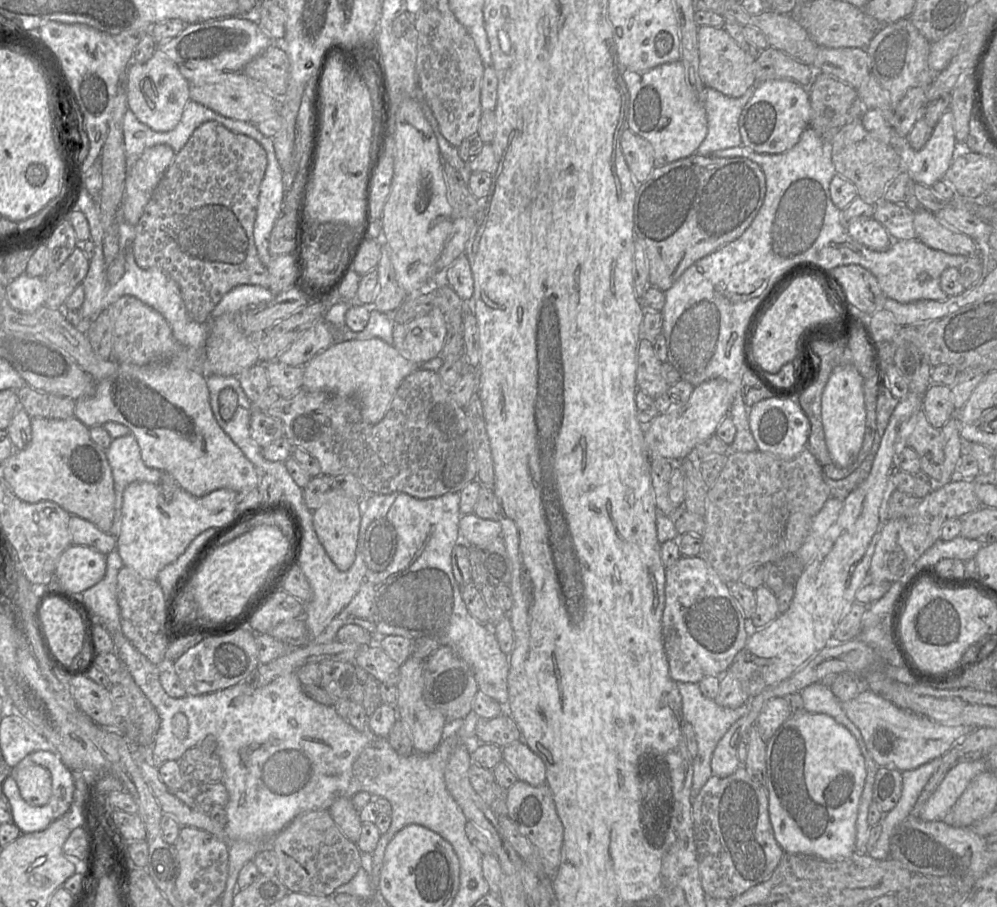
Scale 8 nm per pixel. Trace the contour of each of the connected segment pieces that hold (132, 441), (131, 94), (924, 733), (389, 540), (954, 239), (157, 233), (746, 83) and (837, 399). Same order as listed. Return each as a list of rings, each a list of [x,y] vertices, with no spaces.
[[[132,434],[114,438],[105,452],[112,471],[116,497],[115,515],[109,533],[117,537],[121,529],[123,492],[129,484],[159,482],[157,486],[164,494],[171,494],[179,486],[168,473],[145,465],[138,442]]]
[[[156,45],[156,51],[148,61],[131,65],[125,74],[128,110],[152,130],[172,130],[179,123],[184,107],[190,100],[190,86],[175,63],[158,50]]]
[[[869,690],[852,700],[842,702],[842,707],[850,721],[859,729],[867,750],[878,767],[893,768],[902,772],[914,770],[942,757],[977,729],[935,722],[925,716],[902,709]]]
[[[385,518],[374,519],[364,530],[360,530],[357,551],[365,557],[368,567],[375,571],[384,571],[393,561],[398,548],[399,538],[394,526]]]
[[[920,208],[915,212],[916,239],[928,247],[966,258],[978,257],[980,247],[970,236],[943,225],[933,212]]]
[[[215,121],[204,122],[195,129],[187,143],[176,153],[172,163],[155,188],[138,224],[134,227],[133,253],[137,265],[143,269],[157,268],[169,275],[178,284],[188,313],[199,323],[209,323],[214,319],[213,310],[223,296],[233,288],[239,285],[270,287],[270,275],[267,266],[259,259],[253,236],[259,190],[265,176],[267,164],[266,151],[257,141],[248,136],[234,133]]]
[[[709,26],[698,28],[699,76],[705,85],[729,97],[741,97],[756,85],[754,60],[742,50],[723,29]]]
[[[852,364],[836,366],[822,393],[821,421],[827,449],[838,466],[849,467],[857,458],[864,441],[866,418],[862,376]]]

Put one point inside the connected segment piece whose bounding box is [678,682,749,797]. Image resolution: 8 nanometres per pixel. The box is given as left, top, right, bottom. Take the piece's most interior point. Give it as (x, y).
(706, 722)

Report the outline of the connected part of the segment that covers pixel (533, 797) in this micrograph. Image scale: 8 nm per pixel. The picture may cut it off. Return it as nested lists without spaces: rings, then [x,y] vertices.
[[[517,781],[507,790],[507,816],[536,848],[548,874],[559,865],[564,829],[557,814],[553,794],[546,784],[532,786]]]

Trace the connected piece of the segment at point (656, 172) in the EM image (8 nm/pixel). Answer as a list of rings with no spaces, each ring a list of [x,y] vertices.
[[[695,153],[691,156],[669,162],[662,165],[656,165],[649,177],[641,184],[637,184],[636,198],[634,203],[634,236],[638,245],[644,253],[649,269],[649,281],[654,287],[667,291],[673,286],[684,271],[699,259],[713,253],[722,246],[739,238],[745,230],[751,225],[764,201],[766,193],[766,178],[762,168],[755,162],[743,158],[720,158],[712,155],[706,156]]]

